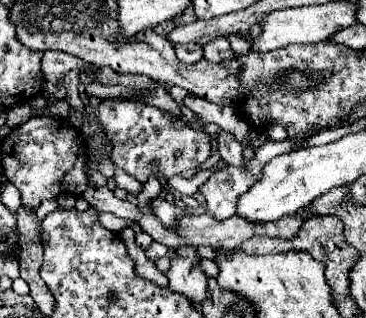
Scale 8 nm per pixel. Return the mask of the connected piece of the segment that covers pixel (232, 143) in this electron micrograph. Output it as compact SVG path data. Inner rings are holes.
M220 130L218 132L218 152L222 156L222 160L226 164L234 164L234 166L242 166L244 164L244 156L242 156L242 144L228 132Z

